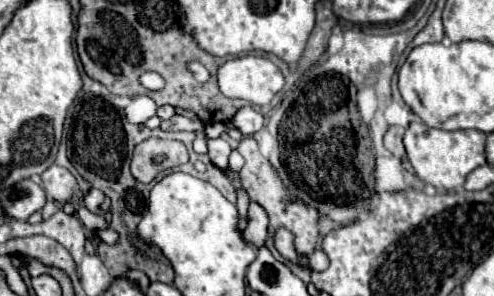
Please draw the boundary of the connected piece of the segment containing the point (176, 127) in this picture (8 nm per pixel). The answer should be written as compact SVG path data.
M173 115L167 121L161 121L163 131L199 131L203 129L205 123L201 119L187 119L183 115Z

